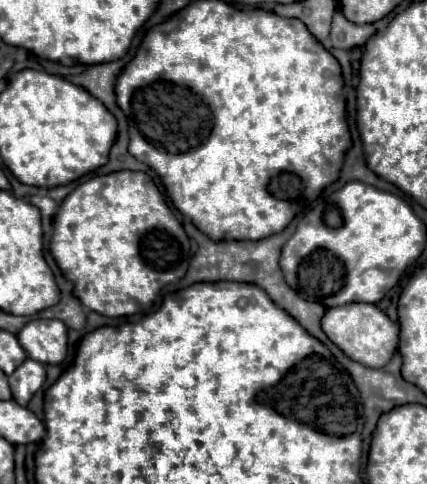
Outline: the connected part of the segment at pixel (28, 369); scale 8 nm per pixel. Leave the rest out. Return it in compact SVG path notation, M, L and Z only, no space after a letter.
M26 358L24 364L20 364L20 368L16 368L16 372L12 376L8 376L12 398L20 406L26 406L28 400L32 398L32 394L44 384L44 378L46 378L44 364L32 360L32 358Z

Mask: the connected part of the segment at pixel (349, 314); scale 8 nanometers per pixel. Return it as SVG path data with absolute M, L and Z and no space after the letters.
M344 304L340 308L328 308L322 316L322 330L326 336L352 360L368 366L382 368L390 362L398 346L398 324L392 322L380 308L374 304Z

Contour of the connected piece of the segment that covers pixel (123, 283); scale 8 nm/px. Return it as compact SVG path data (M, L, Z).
M120 170L90 178L64 198L54 220L50 254L64 276L74 284L74 296L86 308L102 316L118 318L140 312L144 306L154 302L160 288L184 276L190 260L190 240L152 178L146 172Z

